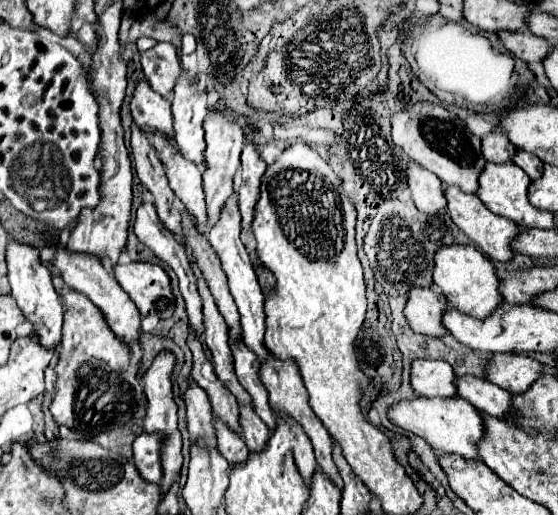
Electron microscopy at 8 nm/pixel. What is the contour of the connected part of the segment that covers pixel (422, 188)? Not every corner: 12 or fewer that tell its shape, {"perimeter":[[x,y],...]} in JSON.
{"perimeter":[[410,163],[406,179],[420,211],[446,209],[444,185],[432,171]]}

